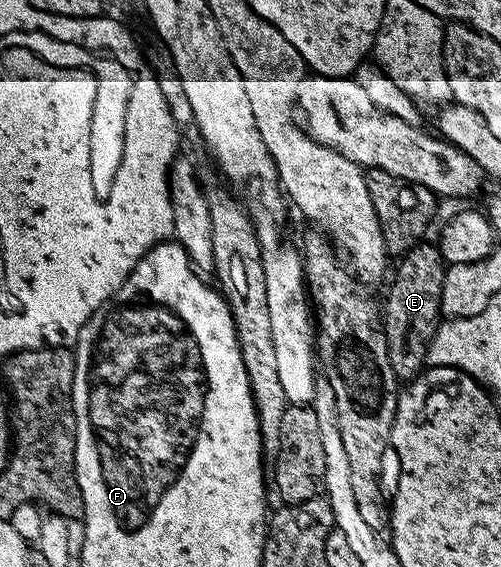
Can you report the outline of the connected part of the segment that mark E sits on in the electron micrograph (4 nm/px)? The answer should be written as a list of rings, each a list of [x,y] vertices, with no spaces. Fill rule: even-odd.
[[[422,240],[400,259],[393,274],[394,286],[383,302],[383,329],[387,340],[387,352],[391,356],[391,368],[398,379],[412,380],[422,373],[425,357],[433,334],[439,325],[441,313],[441,282],[445,279],[446,263],[440,249],[429,240]]]

